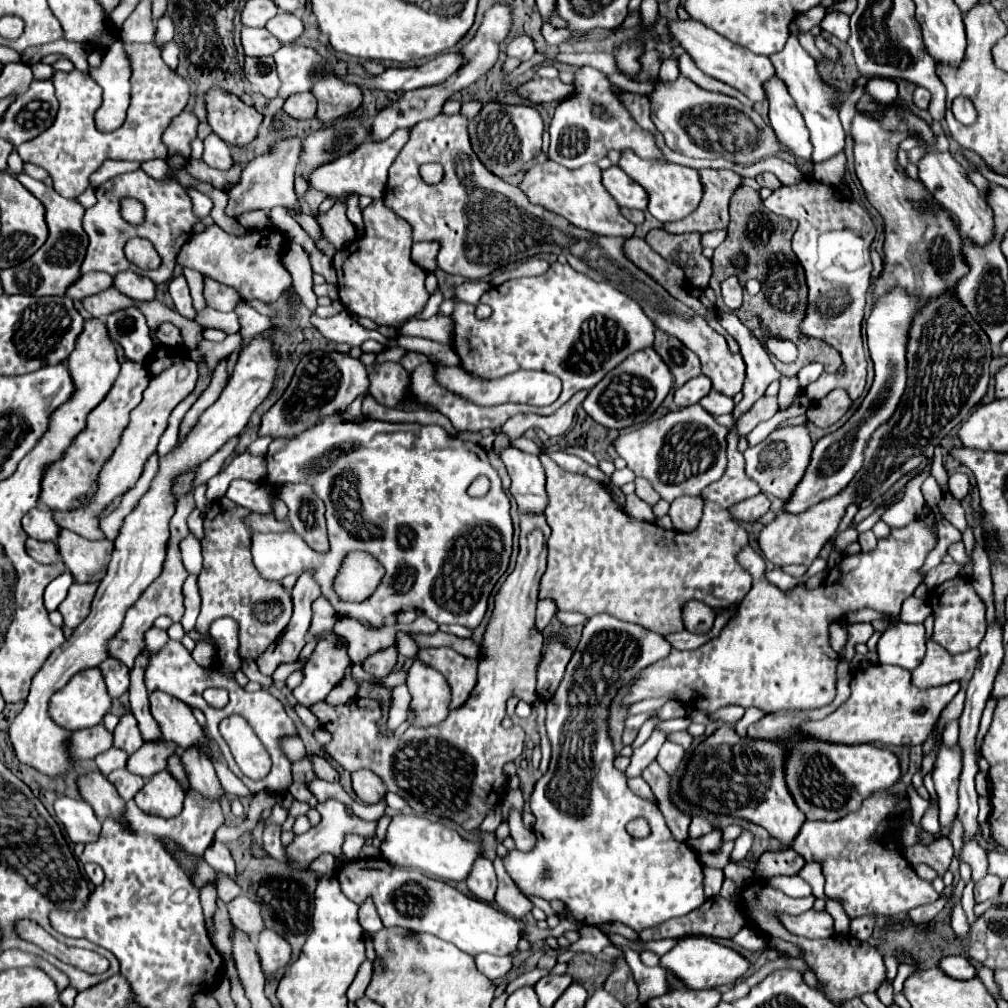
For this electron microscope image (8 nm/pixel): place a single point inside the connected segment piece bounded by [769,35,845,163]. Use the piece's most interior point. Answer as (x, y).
(816, 101)

